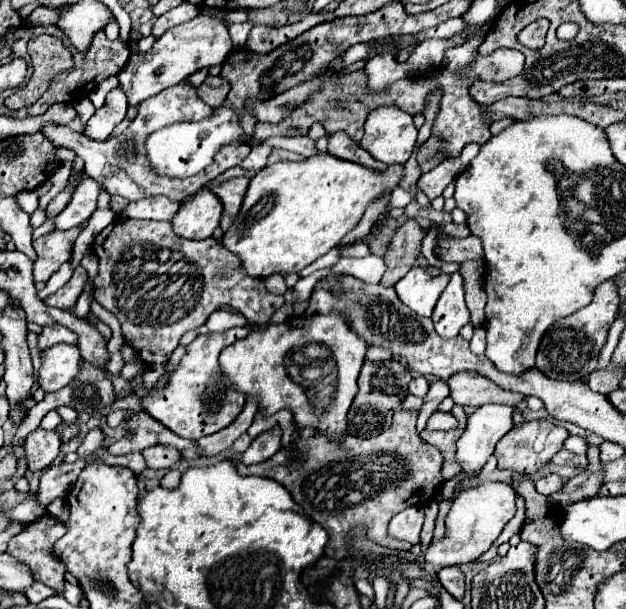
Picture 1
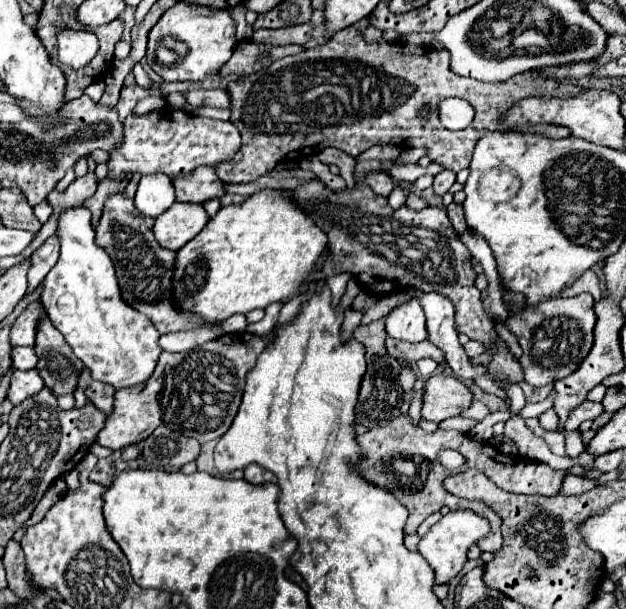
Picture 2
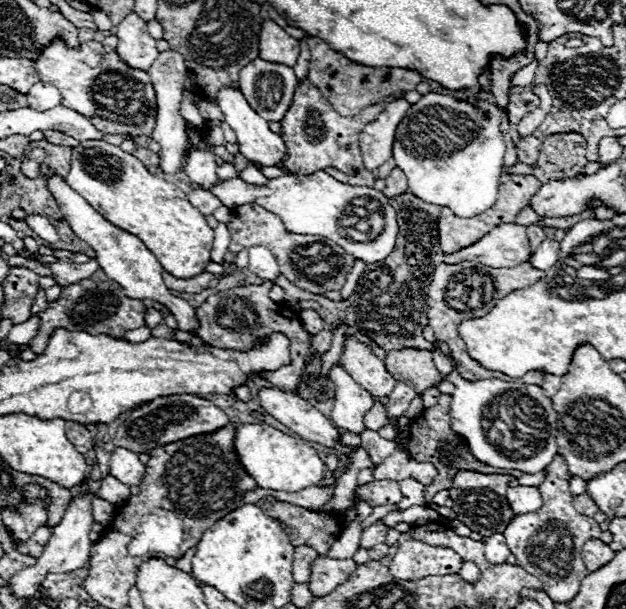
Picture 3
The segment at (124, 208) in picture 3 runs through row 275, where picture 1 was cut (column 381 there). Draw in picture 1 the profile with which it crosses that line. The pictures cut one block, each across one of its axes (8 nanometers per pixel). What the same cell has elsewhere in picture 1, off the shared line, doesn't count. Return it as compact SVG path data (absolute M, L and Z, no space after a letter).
M318 152L300 162L276 162L262 168L250 180L244 206L228 232L224 232L222 246L240 256L246 274L264 278L270 274L300 272L356 228L366 208L390 194L402 176L404 164L392 164L380 172L328 152Z

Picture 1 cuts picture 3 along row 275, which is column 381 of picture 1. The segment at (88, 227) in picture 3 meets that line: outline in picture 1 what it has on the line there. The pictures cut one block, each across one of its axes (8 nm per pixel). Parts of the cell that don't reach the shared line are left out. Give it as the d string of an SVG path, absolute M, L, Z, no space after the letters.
M380 106L372 110L364 124L360 146L384 164L404 164L418 138L418 128L408 112L396 106Z

